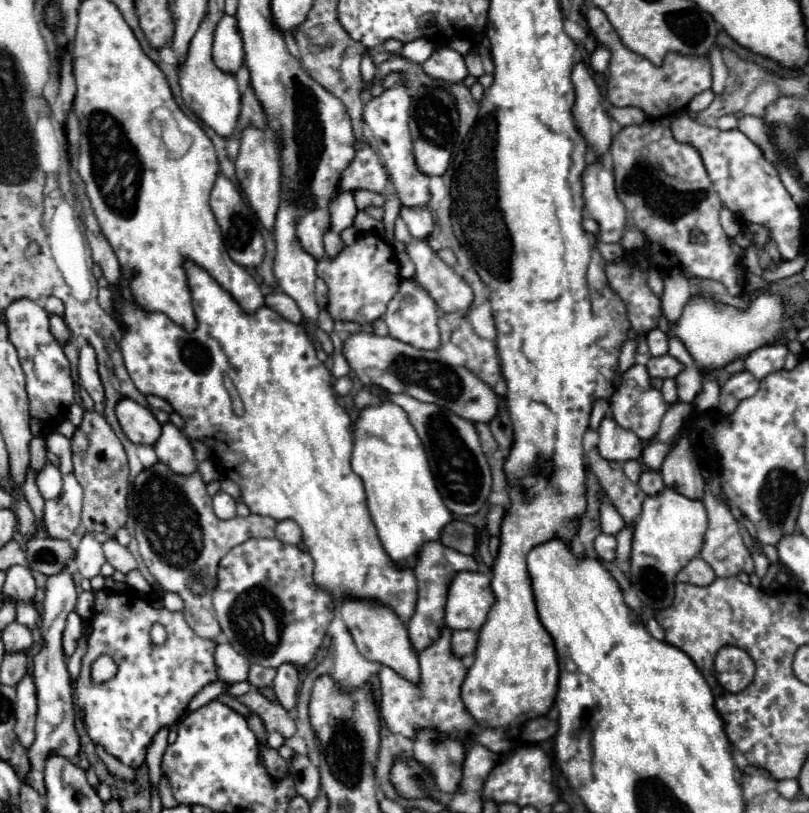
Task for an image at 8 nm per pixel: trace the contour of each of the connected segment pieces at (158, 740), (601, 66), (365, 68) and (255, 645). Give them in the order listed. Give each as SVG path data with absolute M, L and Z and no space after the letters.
M174 724L174 726L164 726L164 728L160 728L160 732L152 738L152 742L150 742L148 750L146 750L146 766L148 766L148 774L150 774L152 786L158 786L158 780L160 780L160 776L162 776L160 762L162 762L164 750L166 750L166 746L168 746L166 734L168 734L170 730L174 730L174 728L176 728L176 724Z
M598 46L590 58L590 66L596 70L596 72L606 72L608 70L608 62L610 62L610 50L606 46Z
M366 52L364 54L364 58L362 58L362 78L364 80L372 80L374 78L374 72L376 72L376 66L374 66L374 60L372 60L372 56L370 56L370 52Z
M250 538L244 544L234 546L220 560L218 586L214 590L214 608L222 632L236 652L246 656L252 664L272 666L272 668L278 668L284 662L304 666L314 658L316 650L324 640L328 624L334 616L334 604L332 604L332 596L324 588L316 586L312 578L312 568L314 562L308 552L284 544L276 538L270 540Z

